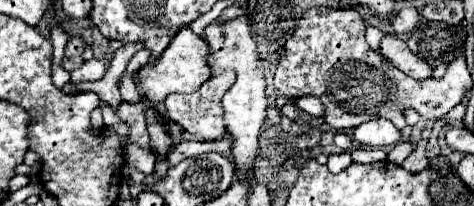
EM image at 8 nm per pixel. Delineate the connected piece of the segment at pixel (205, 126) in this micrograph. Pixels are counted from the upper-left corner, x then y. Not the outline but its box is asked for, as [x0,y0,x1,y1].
[164,70,236,142]

